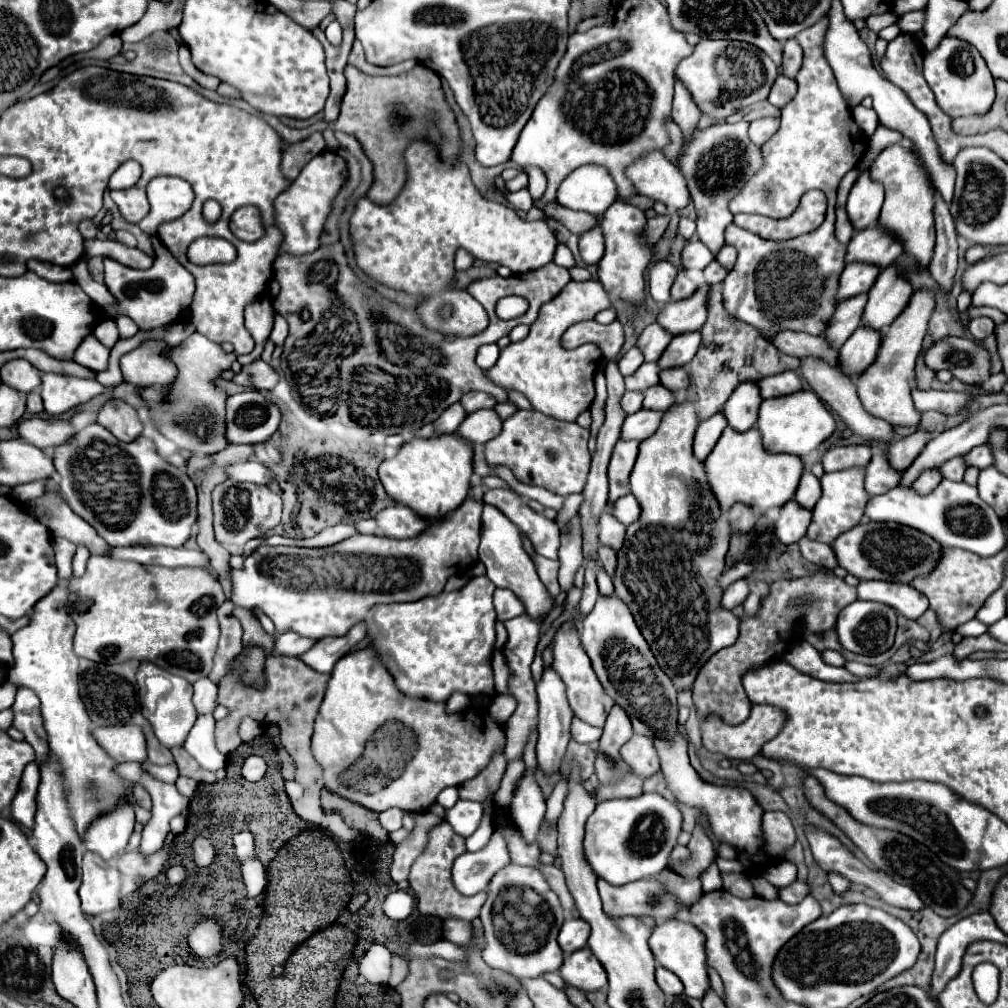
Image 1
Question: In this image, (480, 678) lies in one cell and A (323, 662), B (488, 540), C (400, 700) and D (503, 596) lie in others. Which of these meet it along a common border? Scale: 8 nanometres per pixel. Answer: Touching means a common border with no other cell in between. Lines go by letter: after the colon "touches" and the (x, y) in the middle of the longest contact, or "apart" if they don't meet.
A: touches (365, 627)
B: touches (491, 581)
C: touches (396, 685)
D: touches (493, 604)

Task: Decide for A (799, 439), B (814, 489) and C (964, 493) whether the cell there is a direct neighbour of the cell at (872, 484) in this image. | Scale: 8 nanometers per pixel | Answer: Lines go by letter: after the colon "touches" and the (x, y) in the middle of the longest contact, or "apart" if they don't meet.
A: apart
B: apart
C: touches (885, 492)

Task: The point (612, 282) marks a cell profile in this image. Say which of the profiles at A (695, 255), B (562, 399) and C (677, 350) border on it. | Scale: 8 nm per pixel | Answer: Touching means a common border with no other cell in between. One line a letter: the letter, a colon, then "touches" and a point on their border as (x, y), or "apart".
A: apart
B: touches (601, 283)
C: apart

